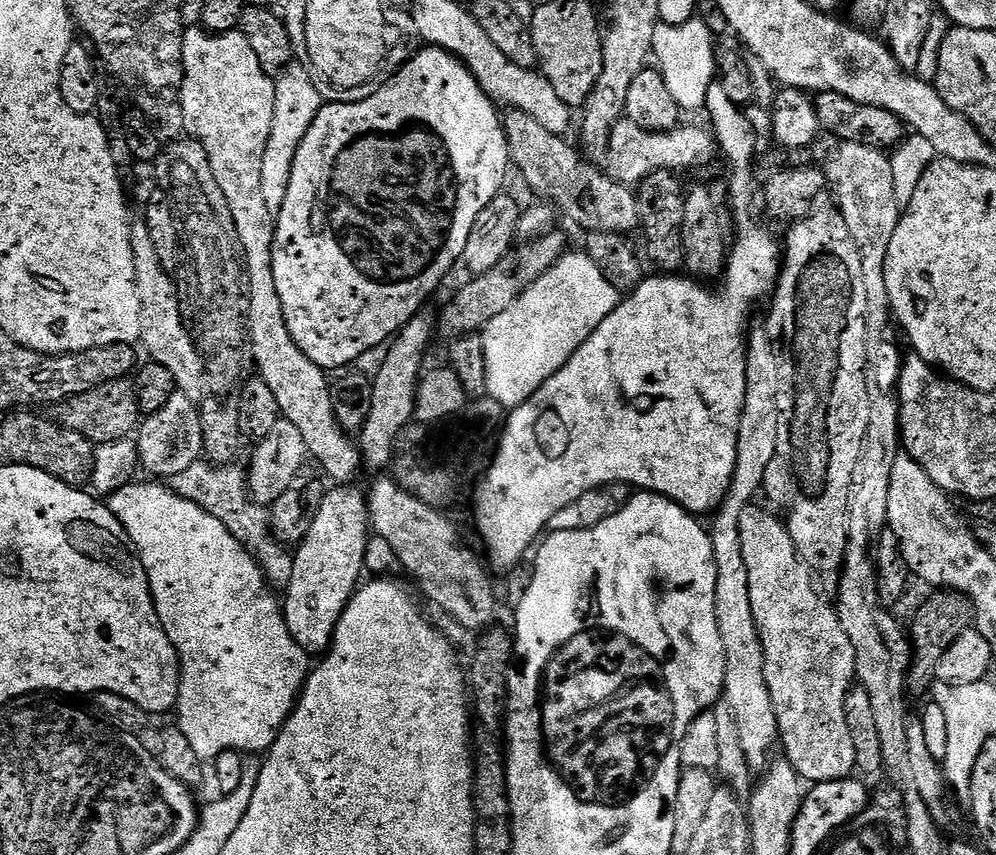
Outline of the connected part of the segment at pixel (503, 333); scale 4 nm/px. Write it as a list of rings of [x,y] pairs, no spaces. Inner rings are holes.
[[[566,254],[556,265],[534,286],[526,289],[507,310],[502,310],[498,318],[494,318],[484,327],[482,333],[485,348],[485,374],[487,395],[493,396],[505,410],[511,410],[525,404],[537,390],[550,379],[598,330],[598,326],[616,309],[622,299],[621,293],[603,277],[603,272],[595,265],[587,254],[572,256]]]

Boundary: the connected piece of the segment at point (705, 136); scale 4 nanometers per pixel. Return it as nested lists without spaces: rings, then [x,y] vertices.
[[[622,118],[612,128],[612,139],[606,153],[606,161],[612,169],[610,175],[619,184],[629,186],[639,185],[650,174],[667,168],[681,170],[680,168],[696,168],[699,164],[708,164],[712,155],[717,155],[718,145],[709,129],[684,128],[677,126],[668,132],[648,132],[638,126],[633,120]]]

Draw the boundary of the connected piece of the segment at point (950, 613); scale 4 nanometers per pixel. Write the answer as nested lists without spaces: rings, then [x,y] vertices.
[[[942,590],[933,593],[916,612],[911,626],[908,626],[909,643],[912,645],[912,662],[905,684],[907,695],[914,699],[924,695],[933,687],[938,664],[954,639],[966,632],[974,622],[972,604],[958,592]]]

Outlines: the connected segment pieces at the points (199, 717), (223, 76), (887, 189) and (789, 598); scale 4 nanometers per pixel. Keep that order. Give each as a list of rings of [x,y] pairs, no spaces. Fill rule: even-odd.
[[[133,437],[120,439],[116,443],[99,444],[95,452],[95,468],[92,471],[90,481],[93,491],[100,496],[113,494],[107,497],[106,503],[109,510],[114,514],[114,518],[118,518],[118,522],[126,530],[128,539],[140,561],[144,564],[144,569],[148,575],[150,582],[150,590],[154,598],[154,606],[158,610],[158,618],[162,622],[162,626],[166,630],[166,634],[170,638],[170,642],[176,647],[176,652],[180,655],[180,697],[176,700],[174,709],[175,715],[180,715],[178,726],[182,730],[182,734],[186,734],[186,739],[190,742],[190,746],[194,746],[194,754],[198,754],[198,758],[205,762],[215,761],[218,754],[223,752],[239,752],[241,754],[264,754],[272,747],[276,741],[276,736],[284,726],[285,720],[293,710],[293,707],[303,689],[304,682],[308,678],[310,671],[310,656],[304,652],[302,646],[294,640],[294,635],[290,634],[287,629],[286,618],[281,601],[278,599],[277,593],[269,588],[268,580],[260,569],[259,562],[245,548],[240,545],[237,538],[226,530],[226,526],[214,518],[210,513],[192,501],[188,501],[186,497],[182,497],[179,493],[172,491],[171,487],[162,485],[160,482],[148,482],[152,484],[127,484],[134,476],[134,472],[139,469],[139,456],[137,454],[137,446]]]
[[[192,26],[184,33],[182,42],[182,62],[184,63],[184,81],[178,89],[178,103],[184,119],[184,130],[189,137],[199,140],[206,150],[206,158],[210,158],[210,170],[214,170],[214,178],[218,178],[218,186],[222,186],[222,194],[226,194],[226,202],[230,202],[230,214],[234,214],[234,222],[238,226],[240,241],[244,247],[244,260],[248,263],[248,281],[250,282],[250,310],[248,311],[248,333],[252,339],[252,358],[259,379],[270,386],[274,398],[278,398],[280,415],[285,420],[294,422],[302,434],[302,442],[306,442],[308,455],[324,467],[324,472],[337,485],[347,485],[355,481],[356,471],[361,471],[362,459],[357,441],[347,432],[343,432],[334,418],[334,406],[331,405],[330,380],[327,380],[325,369],[318,367],[290,338],[290,330],[286,326],[286,314],[282,310],[282,298],[278,298],[278,286],[274,286],[272,273],[272,233],[273,229],[256,228],[251,232],[251,224],[271,225],[274,214],[266,206],[266,198],[262,195],[262,158],[266,154],[266,142],[270,142],[270,126],[274,126],[274,94],[276,82],[262,70],[262,62],[250,47],[250,42],[239,32],[221,32],[209,34],[203,27]]]
[[[853,140],[843,141],[840,149],[826,165],[827,183],[836,191],[835,207],[850,230],[858,254],[862,254],[862,286],[866,286],[866,324],[872,324],[872,336],[880,328],[889,331],[892,307],[890,294],[886,294],[886,250],[890,250],[890,238],[898,230],[902,206],[894,198],[894,170],[887,151],[862,146]]]
[[[756,507],[742,510],[740,545],[742,558],[746,560],[746,574],[750,576],[750,610],[754,610],[754,622],[762,638],[766,686],[778,718],[778,740],[782,748],[784,744],[783,755],[794,766],[801,781],[821,784],[849,779],[856,772],[854,741],[850,738],[850,726],[846,726],[846,698],[856,680],[854,646],[850,646],[850,638],[846,638],[842,622],[838,622],[835,607],[820,597],[821,589],[796,553],[785,521]]]

